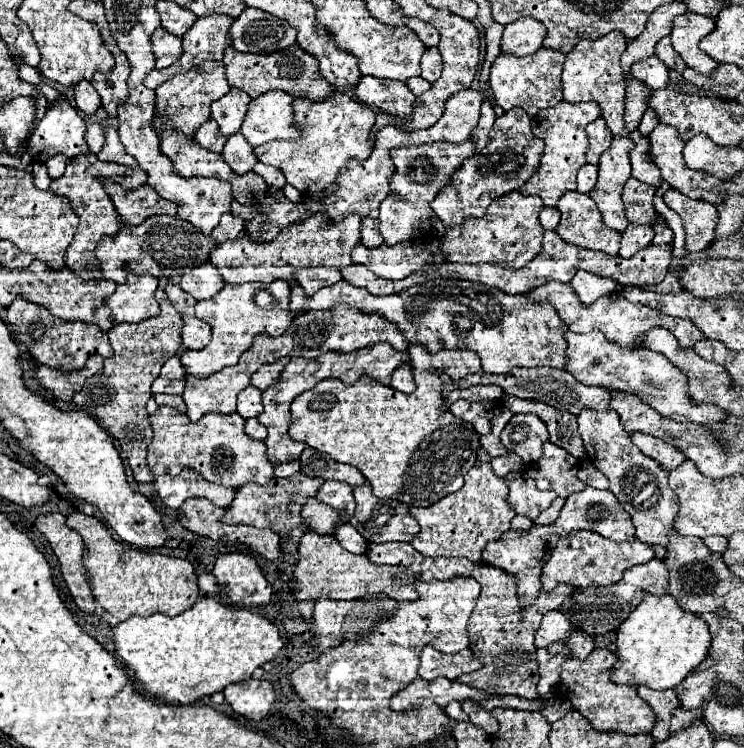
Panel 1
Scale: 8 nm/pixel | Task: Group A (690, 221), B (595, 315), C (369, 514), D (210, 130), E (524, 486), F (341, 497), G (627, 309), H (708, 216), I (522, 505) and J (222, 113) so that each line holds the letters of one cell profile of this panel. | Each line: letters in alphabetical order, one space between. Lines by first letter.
A H
B G
C
D
E I
F
J

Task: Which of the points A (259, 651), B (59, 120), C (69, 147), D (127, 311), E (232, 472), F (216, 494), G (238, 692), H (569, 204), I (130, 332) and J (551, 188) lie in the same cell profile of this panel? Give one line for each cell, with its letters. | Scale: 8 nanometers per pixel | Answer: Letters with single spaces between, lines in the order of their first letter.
A
B C
D
E
F
G
H
I
J

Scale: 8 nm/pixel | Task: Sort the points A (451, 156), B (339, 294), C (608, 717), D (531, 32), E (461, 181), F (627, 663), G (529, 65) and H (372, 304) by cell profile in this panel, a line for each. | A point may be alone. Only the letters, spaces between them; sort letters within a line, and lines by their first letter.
A
B H
C
D
E
F
G

